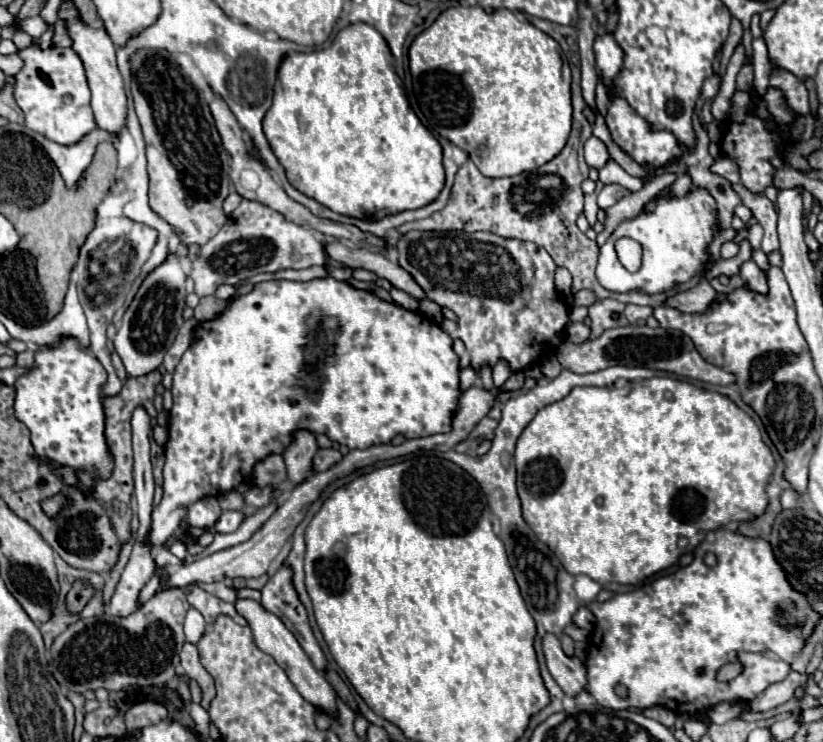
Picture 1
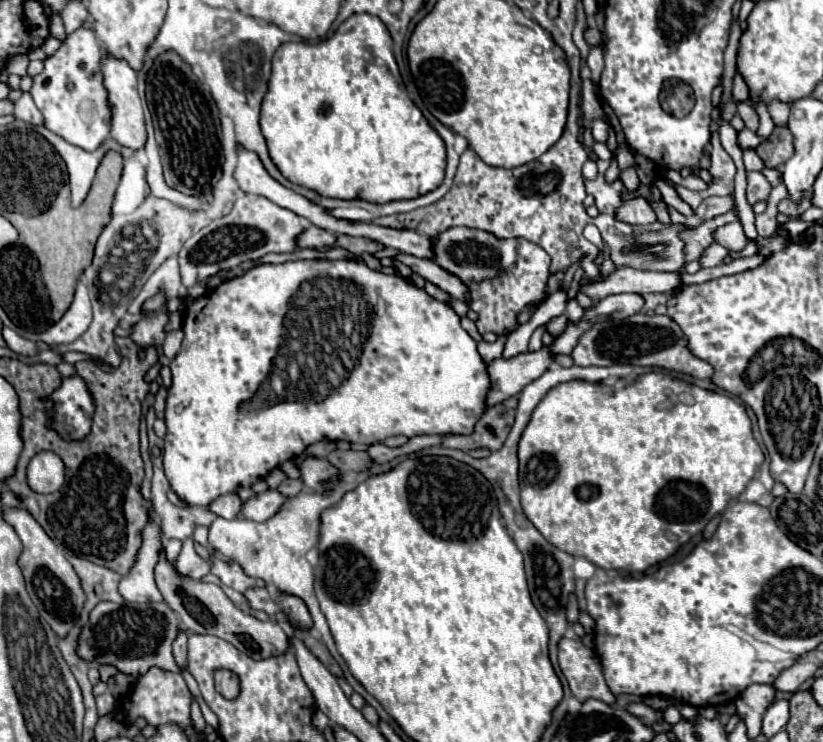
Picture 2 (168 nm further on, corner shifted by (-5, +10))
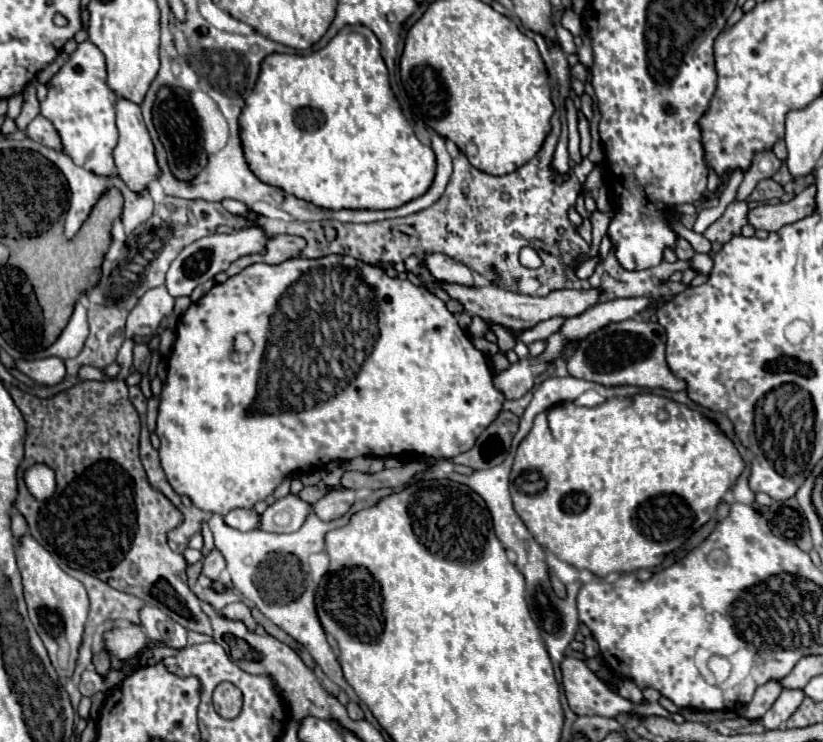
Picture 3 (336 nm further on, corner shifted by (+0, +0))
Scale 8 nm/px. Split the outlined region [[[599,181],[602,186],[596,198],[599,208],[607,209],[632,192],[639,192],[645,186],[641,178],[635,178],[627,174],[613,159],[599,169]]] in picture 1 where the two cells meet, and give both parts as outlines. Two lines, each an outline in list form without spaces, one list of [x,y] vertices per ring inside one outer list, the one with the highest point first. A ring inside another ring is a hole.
[[[608,159],[608,162],[599,169],[599,181],[602,185],[620,184],[631,192],[639,192],[645,186],[645,182],[641,178],[627,174],[613,159]]]
[[[605,184],[602,185],[599,189],[599,195],[596,198],[599,208],[607,209],[612,207],[616,202],[625,196],[629,196],[632,192],[624,188],[620,184]]]

